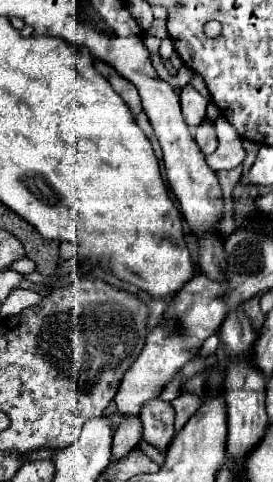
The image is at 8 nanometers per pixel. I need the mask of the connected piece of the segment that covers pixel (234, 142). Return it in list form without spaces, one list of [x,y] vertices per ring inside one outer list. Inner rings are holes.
[[[218,117],[214,121],[214,127],[218,131],[218,149],[206,157],[208,167],[212,171],[238,167],[246,157],[246,149],[242,147],[242,139],[238,137],[236,129],[224,117]]]

